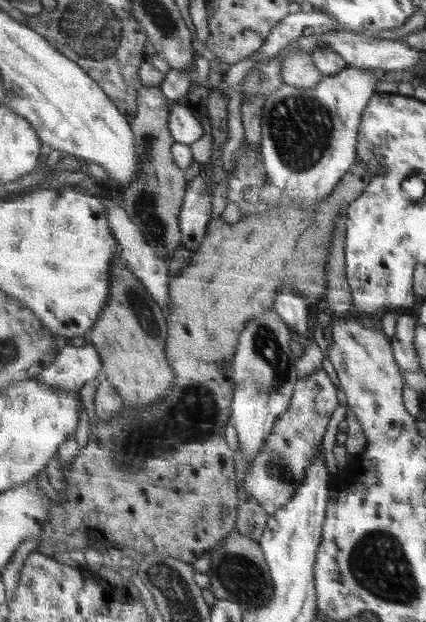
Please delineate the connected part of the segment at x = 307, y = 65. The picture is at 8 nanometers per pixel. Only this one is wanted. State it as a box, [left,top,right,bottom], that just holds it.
[281,49,324,88]

